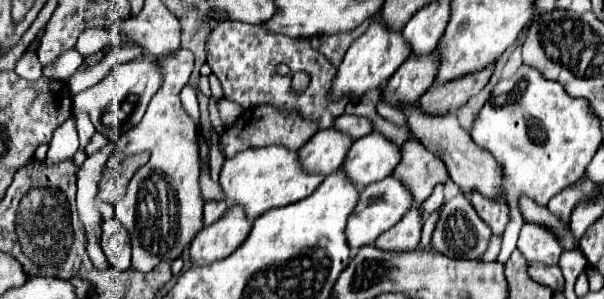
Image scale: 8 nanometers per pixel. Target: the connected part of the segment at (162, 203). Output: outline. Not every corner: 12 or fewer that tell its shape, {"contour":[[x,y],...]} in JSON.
{"contour":[[189,49],[115,151],[149,153],[115,203],[133,267],[173,261],[203,227]]}

